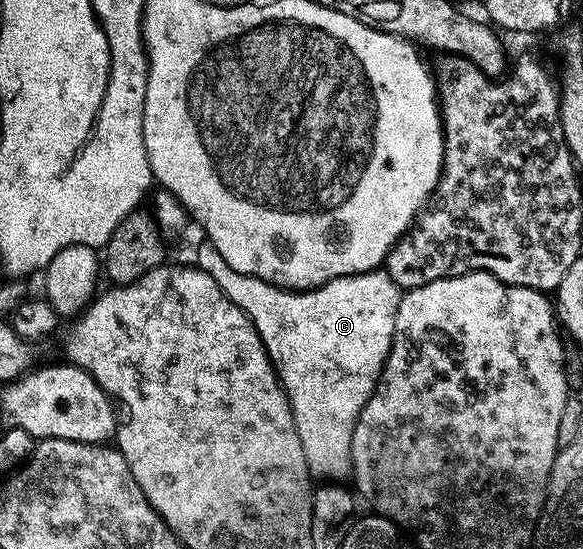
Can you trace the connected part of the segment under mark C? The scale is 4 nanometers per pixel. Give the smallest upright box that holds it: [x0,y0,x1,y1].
[194,242,404,478]

